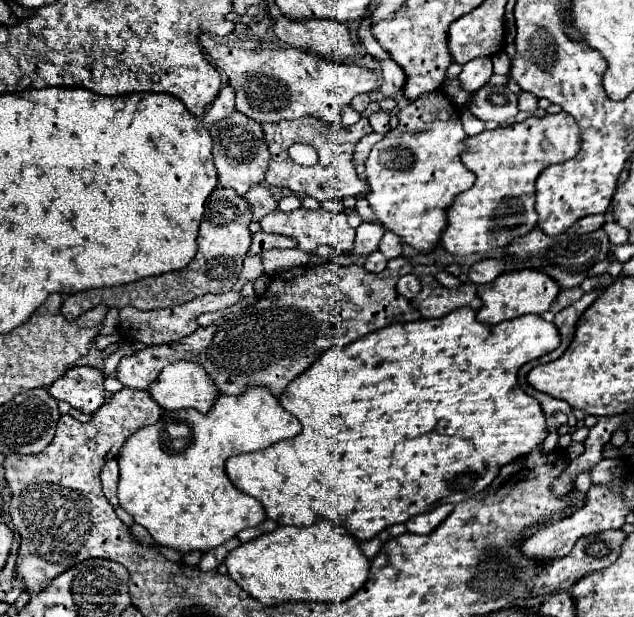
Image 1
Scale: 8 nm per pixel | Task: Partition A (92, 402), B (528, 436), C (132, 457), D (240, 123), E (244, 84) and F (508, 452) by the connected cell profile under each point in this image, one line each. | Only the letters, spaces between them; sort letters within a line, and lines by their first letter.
A
B F
C
D
E

